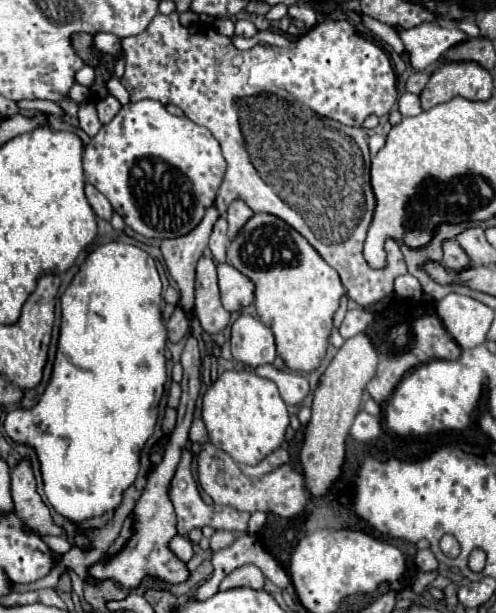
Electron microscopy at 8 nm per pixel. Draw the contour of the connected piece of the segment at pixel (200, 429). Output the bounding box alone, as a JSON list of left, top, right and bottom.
[189,420,207,444]

